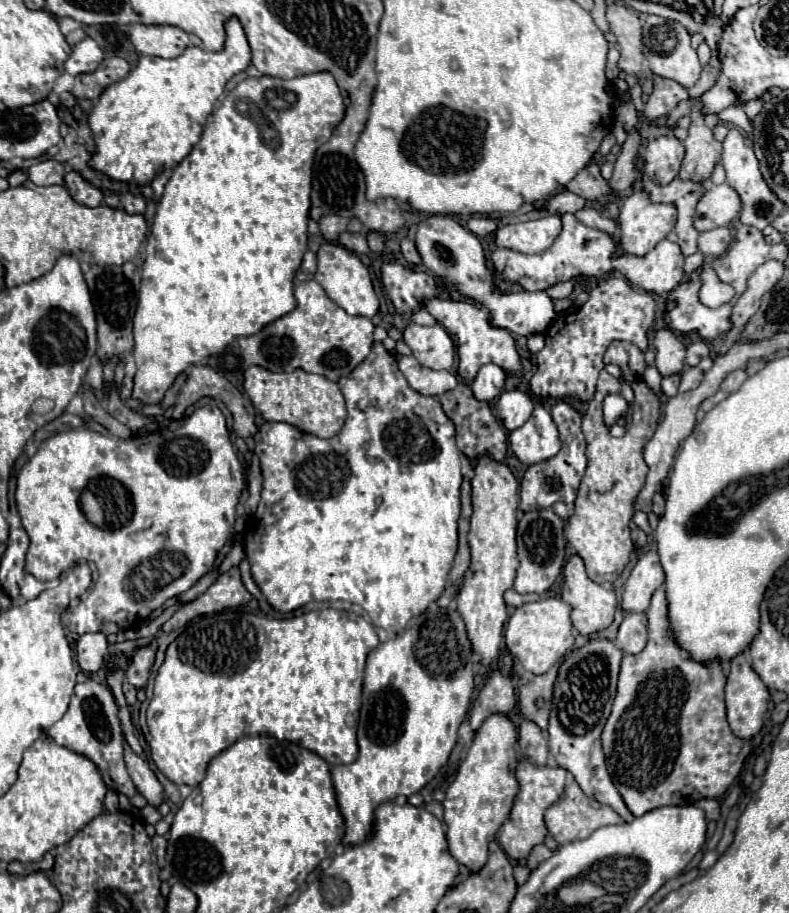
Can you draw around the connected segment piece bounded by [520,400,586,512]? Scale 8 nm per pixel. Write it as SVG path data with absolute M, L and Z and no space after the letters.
M554 400L550 412L552 412L552 418L558 426L562 448L554 458L538 462L526 470L524 482L520 488L520 510L522 512L548 510L556 502L564 502L568 506L574 504L574 500L578 496L580 480L582 480L584 470L586 470L586 440L584 440L584 432L582 432L580 412L572 404L568 404L566 400Z

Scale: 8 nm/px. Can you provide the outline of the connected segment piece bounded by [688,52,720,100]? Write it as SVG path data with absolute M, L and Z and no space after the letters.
M714 52L712 60L702 68L702 74L700 74L698 82L692 88L688 88L688 94L698 100L698 96L702 96L702 92L706 92L708 88L714 86L716 78L718 78L718 72L720 72L720 60L718 60L718 54Z

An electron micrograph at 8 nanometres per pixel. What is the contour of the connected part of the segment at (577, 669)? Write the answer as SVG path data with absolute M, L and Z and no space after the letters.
M592 640L586 646L574 650L562 662L554 684L552 714L548 724L548 746L558 766L562 766L574 776L574 780L580 784L582 792L588 798L594 798L604 806L610 806L622 816L624 822L632 822L634 816L624 804L616 786L612 784L612 778L606 770L605 756L600 748L600 734L610 716L612 702L616 696L620 660L622 652L612 642Z

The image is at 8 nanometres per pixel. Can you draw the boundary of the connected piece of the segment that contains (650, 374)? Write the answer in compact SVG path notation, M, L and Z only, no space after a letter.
M648 366L646 372L644 372L644 382L646 382L658 396L662 394L662 392L660 392L660 380L662 380L660 372L658 372L654 366Z

